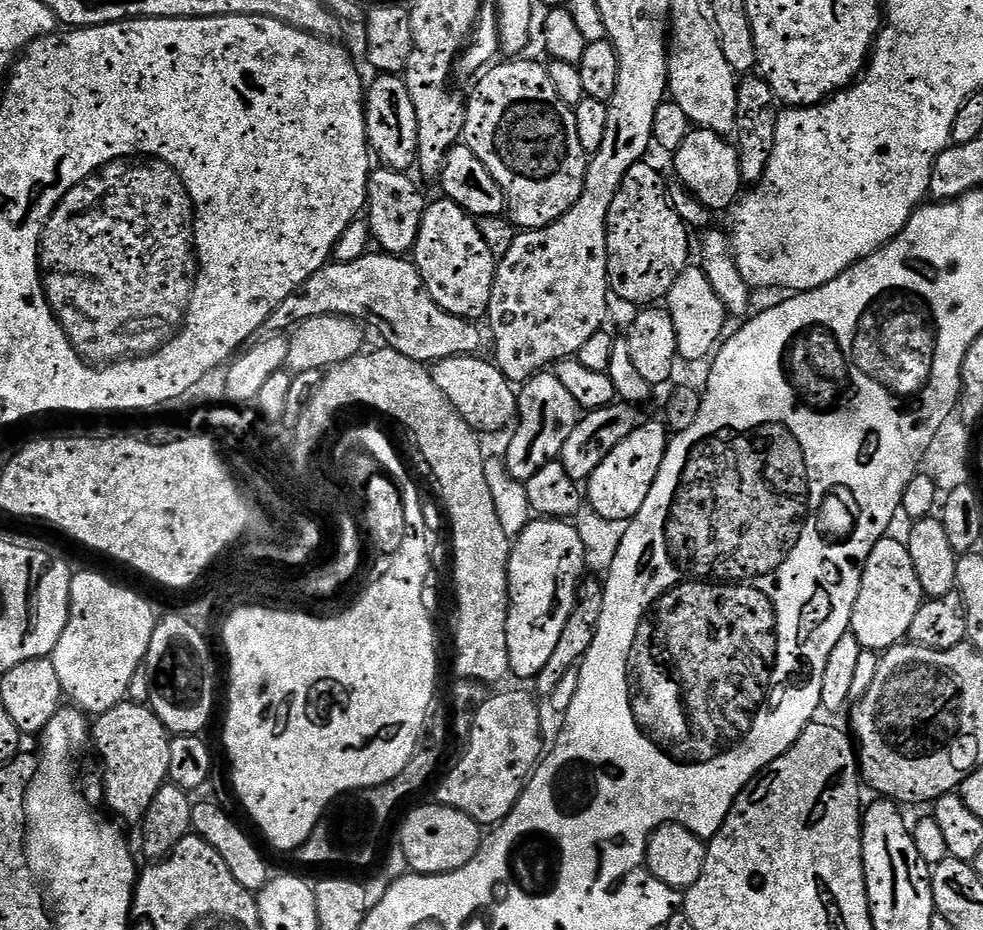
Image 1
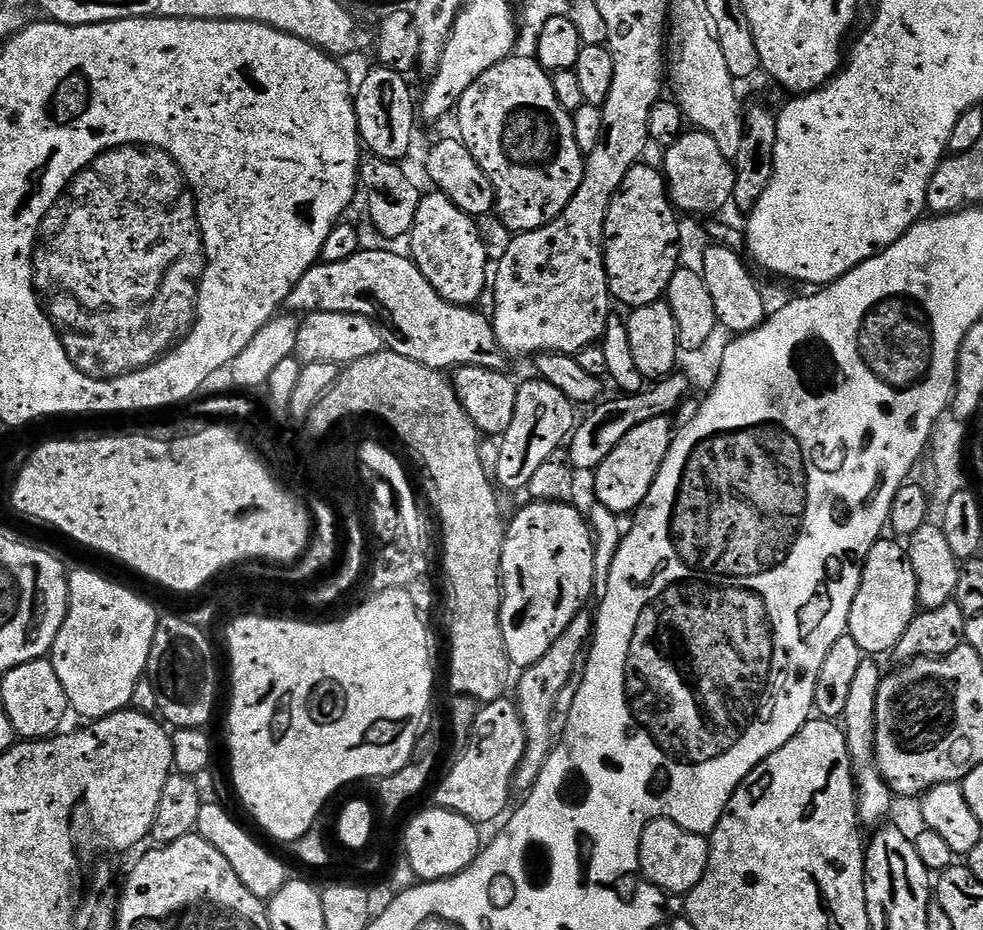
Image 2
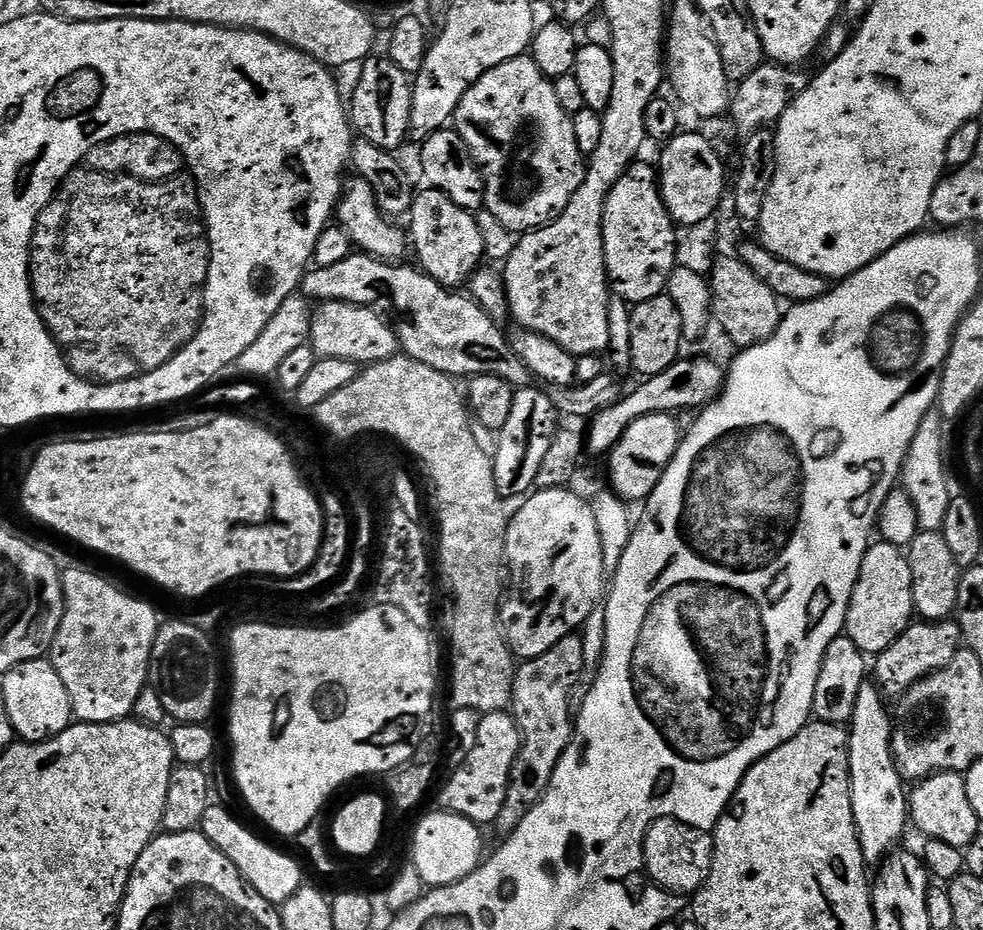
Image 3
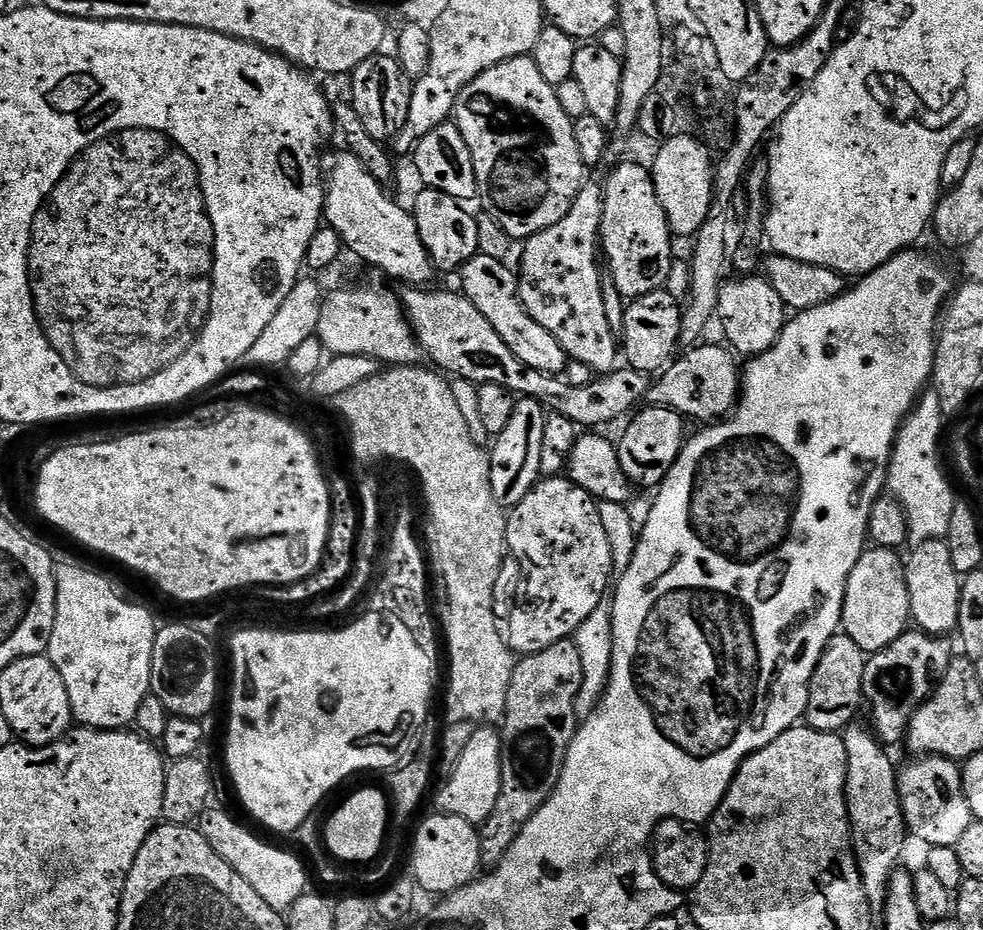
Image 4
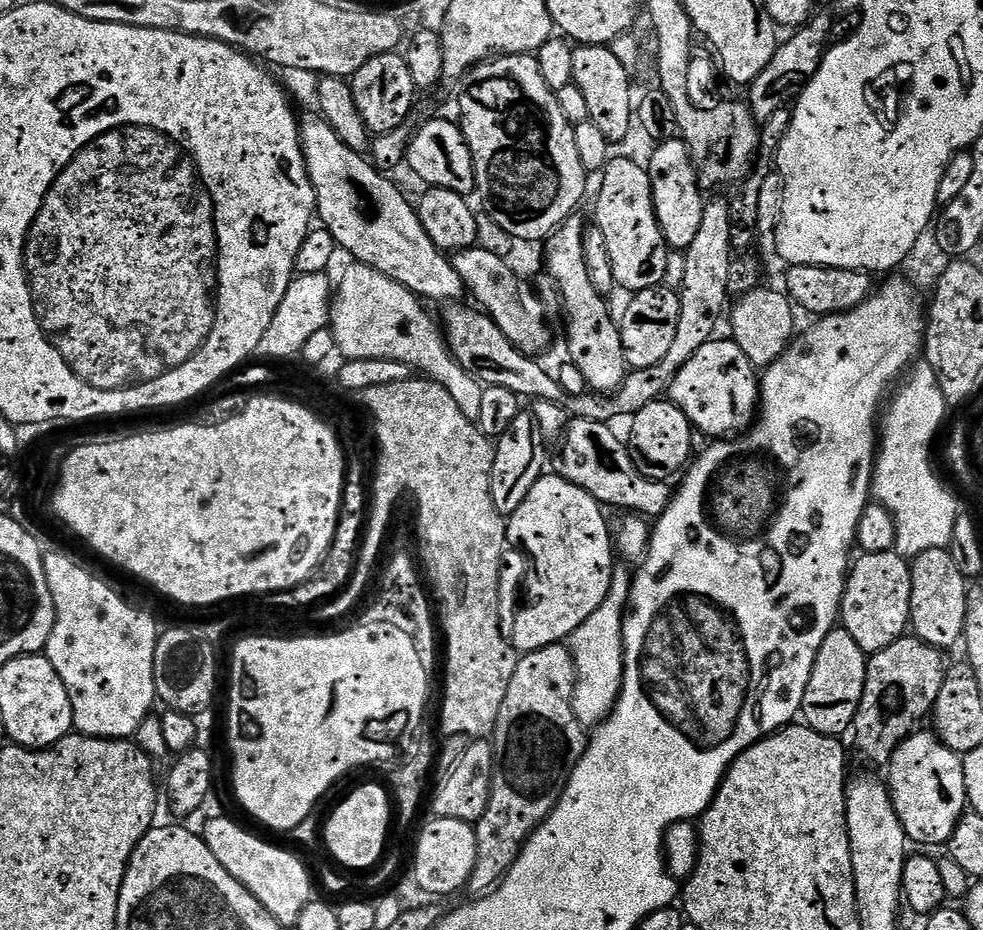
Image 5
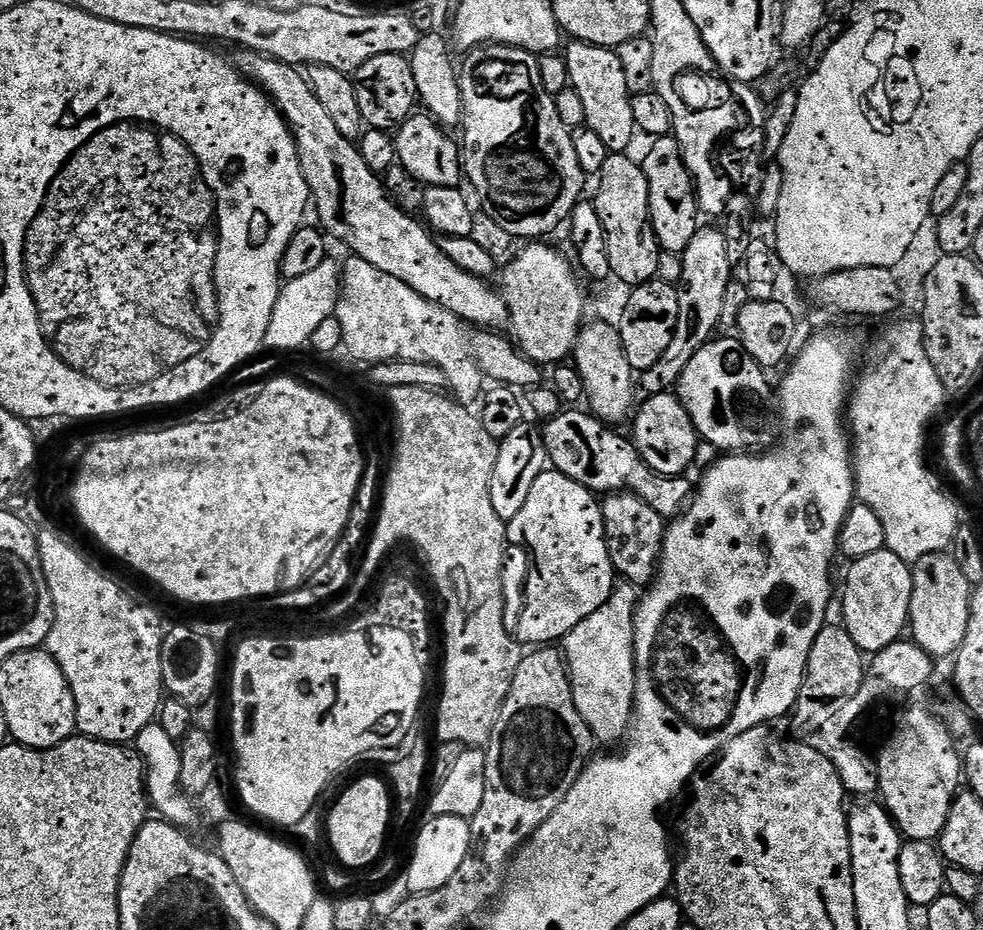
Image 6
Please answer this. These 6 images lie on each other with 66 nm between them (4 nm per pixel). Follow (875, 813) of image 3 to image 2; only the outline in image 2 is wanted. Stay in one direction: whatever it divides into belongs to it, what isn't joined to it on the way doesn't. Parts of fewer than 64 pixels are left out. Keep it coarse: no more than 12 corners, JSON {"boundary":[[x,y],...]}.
{"boundary":[[859,663],[842,722],[861,823],[881,825],[894,794],[875,764],[883,671]]}

